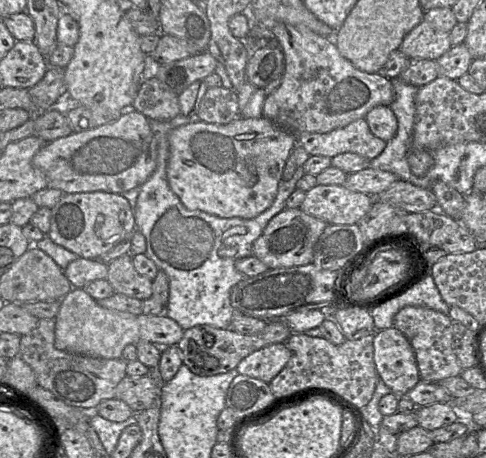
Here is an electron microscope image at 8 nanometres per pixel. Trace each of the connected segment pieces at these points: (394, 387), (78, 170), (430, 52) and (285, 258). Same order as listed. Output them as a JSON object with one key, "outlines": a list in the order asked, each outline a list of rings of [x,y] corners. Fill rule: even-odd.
{"outlines":[[[[395,327],[374,333],[373,358],[380,379],[399,397],[420,381],[415,353],[407,338]]],[[[131,107],[112,123],[45,143],[32,163],[46,175],[47,188],[59,189],[65,194],[96,191],[122,194],[140,188],[154,172],[157,141],[150,120]]],[[[422,20],[404,37],[398,50],[410,60],[437,60],[451,47],[450,33],[439,31]]],[[[300,208],[283,209],[267,224],[262,234],[254,241],[252,256],[269,269],[303,266],[313,262],[314,247],[328,224],[304,213]]]]}

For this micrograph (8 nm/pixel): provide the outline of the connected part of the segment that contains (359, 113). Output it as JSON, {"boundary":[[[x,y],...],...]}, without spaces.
{"boundary":[[[265,19],[264,23],[257,23],[257,24],[262,24],[266,29],[268,29],[274,34],[274,36],[279,42],[280,48],[284,52],[285,70],[282,76],[282,82],[274,92],[272,92],[270,95],[266,97],[263,105],[263,116],[268,118],[278,127],[290,131],[295,135],[299,135],[300,133],[303,132],[327,133],[335,129],[343,128],[348,124],[350,124],[351,122],[354,122],[358,119],[365,118],[367,113],[376,106],[379,105],[390,106],[390,104],[394,100],[394,90],[393,90],[392,82],[389,78],[381,75],[380,73],[366,73],[357,69],[350,61],[348,61],[340,54],[335,42],[332,39],[320,36],[319,34],[315,33],[314,31],[312,31],[311,29],[303,25],[291,25],[273,19]]]}

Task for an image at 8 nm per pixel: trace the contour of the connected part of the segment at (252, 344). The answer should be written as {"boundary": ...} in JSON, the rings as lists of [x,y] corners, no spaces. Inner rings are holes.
{"boundary":[[[267,321],[265,328],[257,334],[242,335],[231,329],[221,329],[210,325],[197,325],[184,330],[177,344],[182,363],[199,376],[224,374],[233,369],[251,353],[271,344],[285,343],[292,331],[281,321]]]}

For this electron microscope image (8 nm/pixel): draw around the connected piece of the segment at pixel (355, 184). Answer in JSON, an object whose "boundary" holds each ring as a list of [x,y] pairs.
{"boundary":[[[369,167],[359,172],[348,174],[344,186],[349,190],[376,197],[398,179],[391,172]]]}

